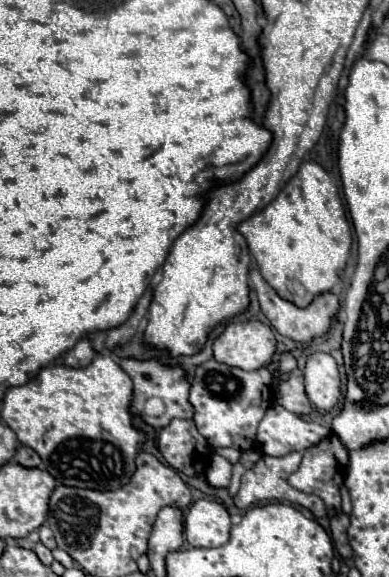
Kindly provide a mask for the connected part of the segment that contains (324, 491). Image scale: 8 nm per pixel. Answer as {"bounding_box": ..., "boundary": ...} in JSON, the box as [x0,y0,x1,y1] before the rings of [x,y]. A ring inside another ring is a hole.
{"bounding_box":[288,435,348,507],"boundary":[[[330,435],[318,445],[304,451],[302,465],[290,475],[288,483],[304,493],[314,493],[324,499],[326,507],[340,507],[340,485],[348,467],[348,451]]]}

